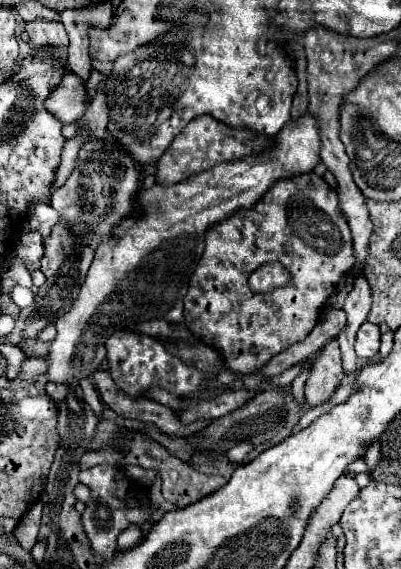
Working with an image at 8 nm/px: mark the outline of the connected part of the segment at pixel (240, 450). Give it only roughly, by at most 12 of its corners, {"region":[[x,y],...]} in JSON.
{"region":[[238,443],[227,452],[231,462],[240,463],[252,443]]}

